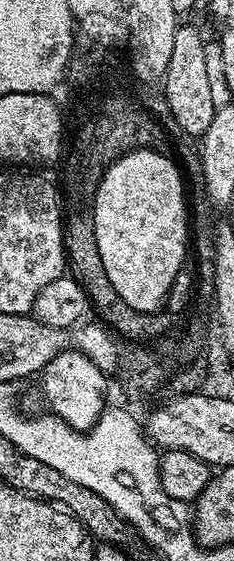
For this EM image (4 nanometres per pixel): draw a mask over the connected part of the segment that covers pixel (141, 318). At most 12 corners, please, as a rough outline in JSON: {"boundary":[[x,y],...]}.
{"boundary":[[89,213],[65,215],[69,273],[119,339],[150,344],[171,329],[116,292]]}

